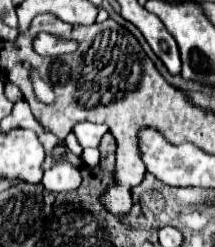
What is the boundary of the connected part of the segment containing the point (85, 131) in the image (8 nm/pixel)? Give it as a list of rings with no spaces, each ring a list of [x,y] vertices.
[[[89,121],[77,123],[71,129],[71,133],[77,137],[81,147],[99,147],[99,141],[107,131],[109,129],[105,129],[105,125],[97,125],[97,123],[89,123]]]

